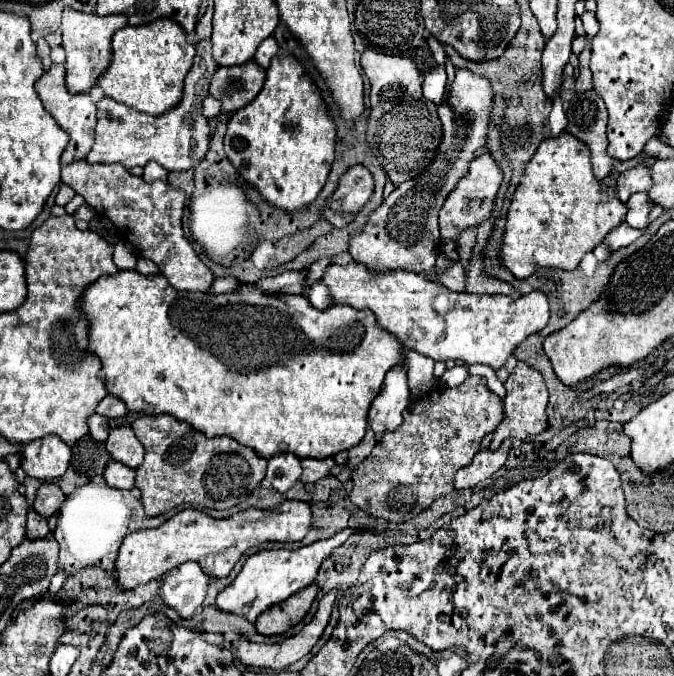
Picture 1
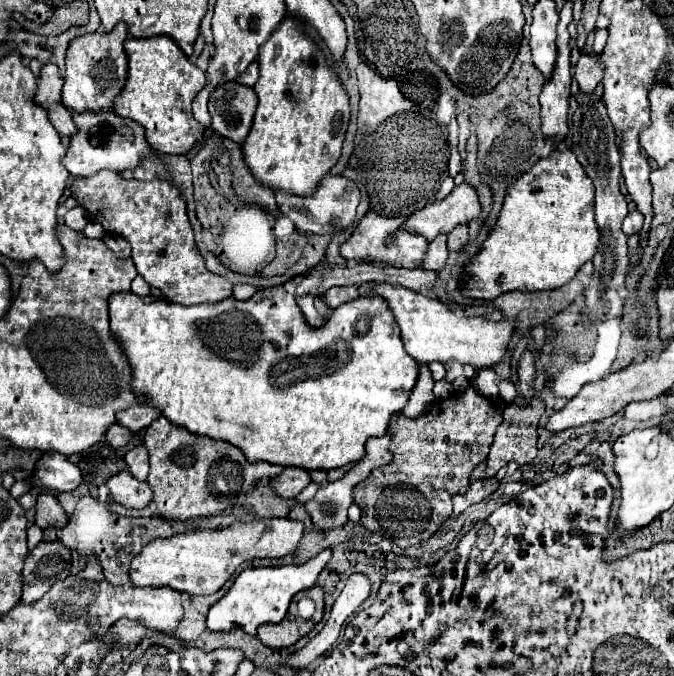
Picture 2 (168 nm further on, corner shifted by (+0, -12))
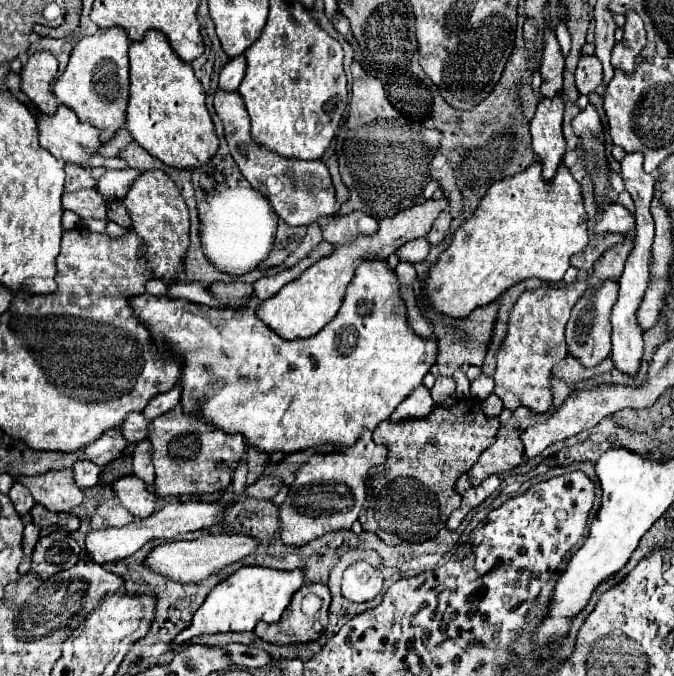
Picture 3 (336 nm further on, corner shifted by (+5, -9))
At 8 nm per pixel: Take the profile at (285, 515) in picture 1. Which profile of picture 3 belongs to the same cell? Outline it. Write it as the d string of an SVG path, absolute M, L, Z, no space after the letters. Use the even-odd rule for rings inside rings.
M206 533L196 541L174 541L174 543L164 543L160 547L152 549L152 553L146 559L146 565L150 569L154 569L156 573L170 577L174 581L198 583L198 581L204 581L214 571L240 561L242 557L252 553L256 549L256 545L258 545L258 541L254 541L252 537L246 537L246 535L210 535L210 533Z

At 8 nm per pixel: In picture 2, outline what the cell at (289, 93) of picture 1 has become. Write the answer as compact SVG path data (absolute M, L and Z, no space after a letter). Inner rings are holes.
M283 20L271 38L259 50L259 80L253 86L259 98L259 106L253 118L251 132L241 144L243 160L257 182L267 186L271 192L287 192L293 196L311 196L325 174L335 166L341 156L341 144L349 122L349 98L339 84L335 72L327 66L325 56L317 46L303 34L297 20Z

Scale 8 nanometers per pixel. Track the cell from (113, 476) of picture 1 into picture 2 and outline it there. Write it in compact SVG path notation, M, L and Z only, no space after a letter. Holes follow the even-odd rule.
M127 470L109 478L107 488L111 492L109 498L127 508L145 508L153 498L149 484L135 480Z

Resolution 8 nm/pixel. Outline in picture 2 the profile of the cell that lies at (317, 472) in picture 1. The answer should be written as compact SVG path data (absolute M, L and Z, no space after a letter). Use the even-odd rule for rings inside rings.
M285 468L277 480L271 482L275 492L283 498L295 498L301 490L305 490L311 484L311 476L303 468Z

